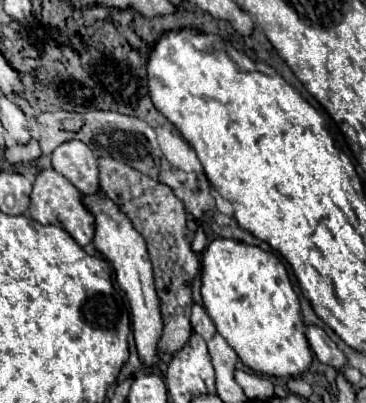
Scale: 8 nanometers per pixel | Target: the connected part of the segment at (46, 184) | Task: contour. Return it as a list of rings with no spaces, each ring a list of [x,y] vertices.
[[[43,168],[35,178],[29,198],[31,198],[29,214],[37,222],[53,224],[53,226],[67,230],[81,246],[87,246],[93,240],[93,216],[85,210],[79,190],[63,174],[55,172],[53,168]]]

